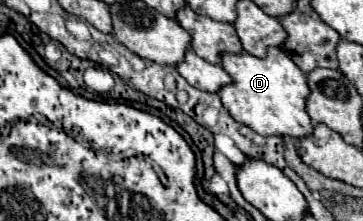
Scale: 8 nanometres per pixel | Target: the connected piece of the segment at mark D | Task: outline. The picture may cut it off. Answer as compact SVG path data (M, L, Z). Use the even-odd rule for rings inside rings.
M270 47L264 59L254 55L222 55L222 67L232 77L232 85L220 89L220 99L230 115L252 127L260 135L280 135L280 137L308 137L312 135L314 123L306 113L306 101L310 97L306 73L280 49Z

